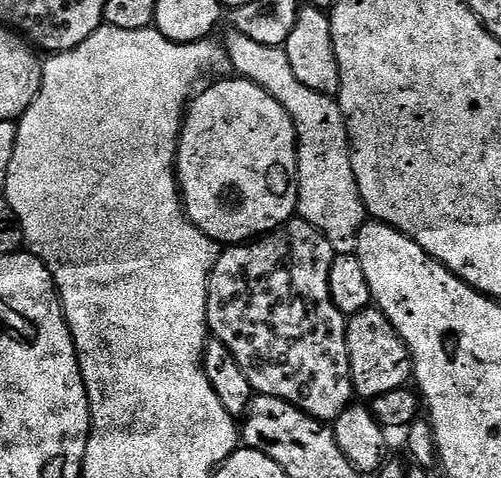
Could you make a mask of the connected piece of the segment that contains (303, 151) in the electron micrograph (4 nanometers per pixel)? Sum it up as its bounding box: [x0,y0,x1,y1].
[222,29,366,255]

